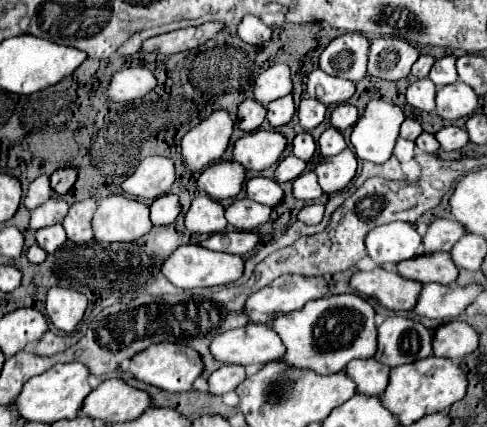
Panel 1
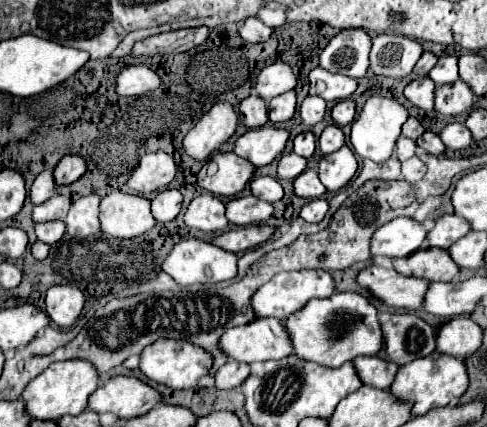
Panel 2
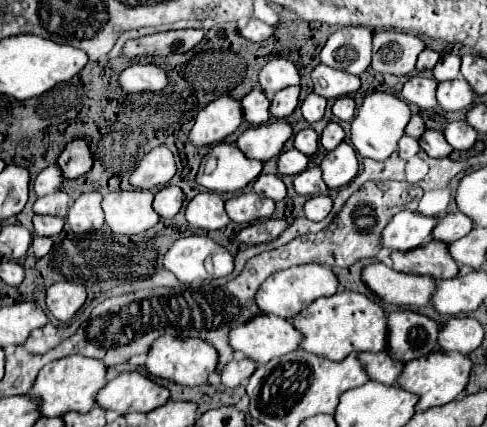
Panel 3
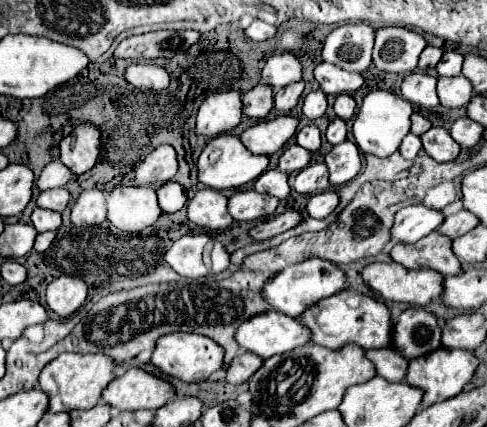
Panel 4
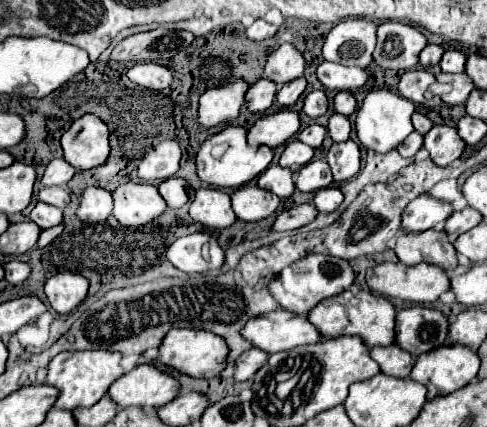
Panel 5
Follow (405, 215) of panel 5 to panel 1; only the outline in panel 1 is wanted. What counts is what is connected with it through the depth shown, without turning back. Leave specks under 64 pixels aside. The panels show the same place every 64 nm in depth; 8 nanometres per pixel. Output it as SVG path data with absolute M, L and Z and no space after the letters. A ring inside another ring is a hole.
M392 222L376 226L366 236L366 252L378 264L398 264L420 252L422 236L408 222Z

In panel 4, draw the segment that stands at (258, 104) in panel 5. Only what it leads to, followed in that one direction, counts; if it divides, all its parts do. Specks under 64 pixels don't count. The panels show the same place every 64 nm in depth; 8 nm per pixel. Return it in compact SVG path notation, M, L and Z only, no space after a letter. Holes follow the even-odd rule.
M264 84L254 86L250 92L242 96L244 114L252 120L264 120L272 110L272 88L264 88Z

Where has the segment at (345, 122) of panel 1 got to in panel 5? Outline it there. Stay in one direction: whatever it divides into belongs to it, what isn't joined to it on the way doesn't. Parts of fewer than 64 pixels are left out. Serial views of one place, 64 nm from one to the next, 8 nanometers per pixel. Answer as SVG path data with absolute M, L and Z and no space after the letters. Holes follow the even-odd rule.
M338 92L334 98L334 110L342 116L350 116L356 110L356 100L350 92Z

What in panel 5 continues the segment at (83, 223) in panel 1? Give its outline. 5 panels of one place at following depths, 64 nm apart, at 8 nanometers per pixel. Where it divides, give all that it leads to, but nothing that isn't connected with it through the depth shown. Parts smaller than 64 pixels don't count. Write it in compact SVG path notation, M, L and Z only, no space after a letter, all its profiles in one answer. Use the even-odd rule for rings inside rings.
M90 186L80 196L80 206L76 210L82 222L104 222L112 212L112 194L100 186Z

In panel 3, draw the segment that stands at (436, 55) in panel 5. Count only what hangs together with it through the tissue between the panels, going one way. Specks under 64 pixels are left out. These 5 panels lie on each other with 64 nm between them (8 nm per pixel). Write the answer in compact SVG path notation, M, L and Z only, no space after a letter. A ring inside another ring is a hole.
M424 50L420 56L418 56L418 62L416 62L416 70L418 72L426 72L426 70L432 70L434 66L436 66L436 62L438 62L438 58L440 58L440 54L438 52L434 52L434 50Z

